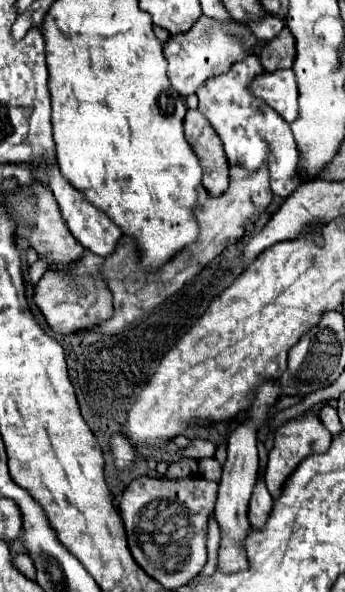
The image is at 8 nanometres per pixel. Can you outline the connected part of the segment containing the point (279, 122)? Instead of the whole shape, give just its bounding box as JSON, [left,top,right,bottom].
[196,54,302,198]

